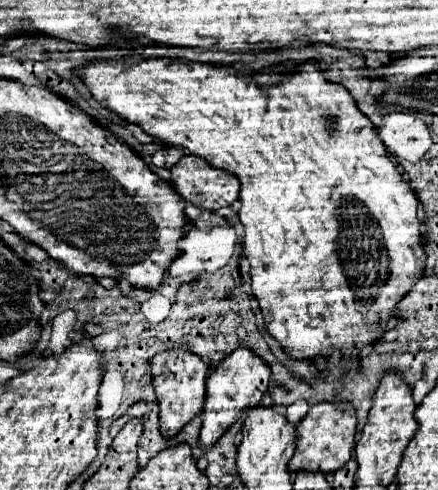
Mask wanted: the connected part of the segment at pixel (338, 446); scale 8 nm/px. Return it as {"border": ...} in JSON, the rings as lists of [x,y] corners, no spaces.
{"border":[[[318,402],[298,424],[298,444],[290,460],[290,470],[306,472],[336,472],[352,456],[356,444],[356,414],[350,402]]]}

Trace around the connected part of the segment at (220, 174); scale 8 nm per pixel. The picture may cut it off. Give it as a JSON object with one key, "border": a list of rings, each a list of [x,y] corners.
{"border":[[[192,154],[182,156],[180,162],[176,166],[172,166],[170,172],[172,172],[172,178],[170,180],[172,180],[172,186],[176,188],[176,192],[184,200],[196,204],[202,210],[218,210],[218,208],[230,206],[232,202],[238,200],[238,194],[240,194],[240,182],[238,182],[238,178],[236,176],[230,176],[222,168],[210,166],[200,156],[192,156]]]}

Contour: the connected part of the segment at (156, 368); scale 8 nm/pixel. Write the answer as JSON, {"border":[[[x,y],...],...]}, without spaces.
{"border":[[[186,346],[168,348],[152,358],[152,380],[160,404],[160,430],[164,436],[174,436],[186,422],[190,422],[204,406],[208,364]]]}

